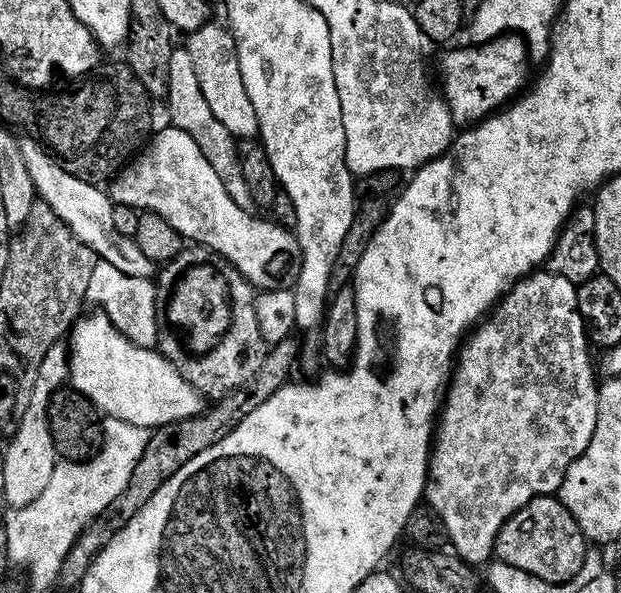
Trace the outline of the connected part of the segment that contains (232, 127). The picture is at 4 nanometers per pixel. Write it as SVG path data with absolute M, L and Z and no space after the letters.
M209 22L204 28L190 33L186 40L187 53L193 58L193 70L197 70L197 82L201 82L201 94L205 94L205 102L209 102L217 122L221 122L221 126L239 140L256 139L259 136L257 112L253 110L253 102L249 102L249 90L245 90L245 82L241 78L235 40L230 31Z

